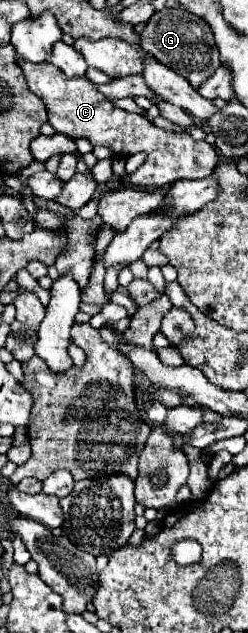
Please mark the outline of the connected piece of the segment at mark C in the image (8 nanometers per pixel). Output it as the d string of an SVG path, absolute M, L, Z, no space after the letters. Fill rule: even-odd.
M18 63L26 75L28 87L36 93L48 109L48 121L56 133L64 133L72 139L86 137L94 147L104 145L118 157L130 157L134 153L146 153L146 161L130 175L130 181L138 189L160 189L166 183L178 179L204 179L210 177L218 153L206 141L196 141L190 133L168 133L152 125L146 117L138 113L128 113L114 107L86 77L66 79L58 67L50 63Z

